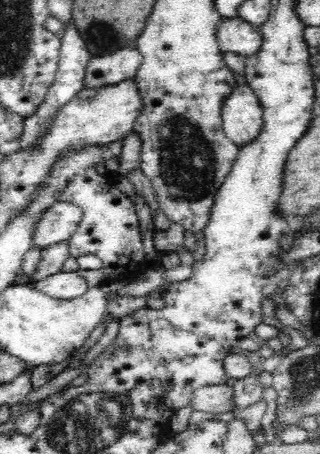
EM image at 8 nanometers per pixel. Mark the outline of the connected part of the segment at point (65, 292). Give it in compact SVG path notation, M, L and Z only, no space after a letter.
M60 271L52 274L52 276L46 276L46 278L38 280L38 282L33 282L31 285L36 290L58 300L78 298L89 289L86 279L82 278L82 275L78 271Z

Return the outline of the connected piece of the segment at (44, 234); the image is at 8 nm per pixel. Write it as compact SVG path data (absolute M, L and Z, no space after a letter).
M60 201L52 203L36 221L32 235L33 246L45 249L67 241L81 221L82 215L81 208L75 204Z

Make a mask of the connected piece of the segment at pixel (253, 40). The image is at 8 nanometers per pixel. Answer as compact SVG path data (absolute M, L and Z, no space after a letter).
M224 18L216 31L222 52L232 52L239 56L254 56L262 48L259 27L245 22L242 18Z

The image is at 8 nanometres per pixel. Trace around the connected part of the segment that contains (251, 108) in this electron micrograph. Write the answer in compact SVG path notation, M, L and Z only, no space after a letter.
M239 84L222 103L222 121L225 135L241 147L249 143L264 124L264 108L254 89Z

